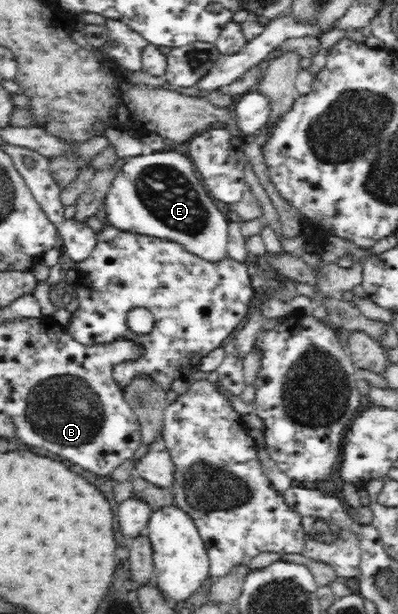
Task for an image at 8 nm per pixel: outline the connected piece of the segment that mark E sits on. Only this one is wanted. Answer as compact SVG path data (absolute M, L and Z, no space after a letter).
M147 153L120 162L117 173L105 199L105 218L107 223L121 230L153 236L182 245L189 253L198 255L209 263L221 263L227 259L229 243L229 220L221 212L210 194L195 174L196 167L191 158L183 153Z

